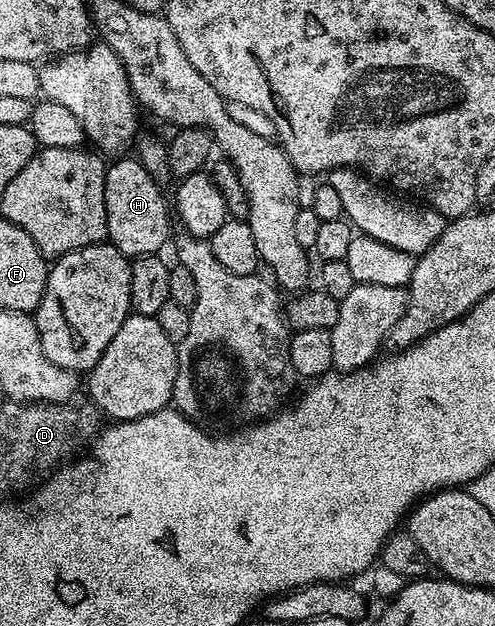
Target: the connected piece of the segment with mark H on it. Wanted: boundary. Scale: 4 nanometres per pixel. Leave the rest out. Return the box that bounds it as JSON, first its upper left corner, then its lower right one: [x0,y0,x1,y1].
[105,157,173,257]

